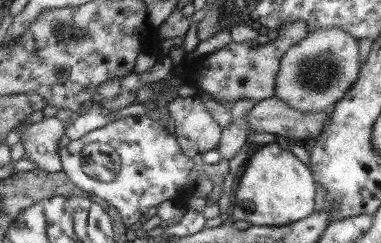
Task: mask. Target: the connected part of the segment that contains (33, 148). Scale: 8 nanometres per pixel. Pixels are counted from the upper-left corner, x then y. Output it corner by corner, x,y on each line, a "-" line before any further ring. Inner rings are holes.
43,117
40,121
23,127
21,144
25,153
23,158
35,162
35,168
46,172
62,171
58,155
60,137
64,134
66,123
52,117

